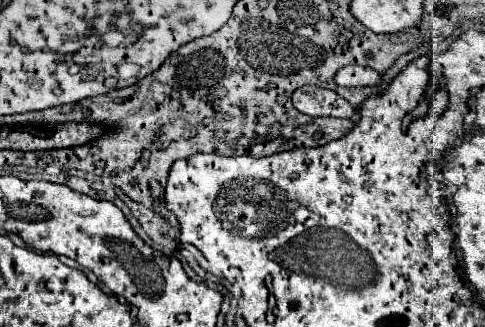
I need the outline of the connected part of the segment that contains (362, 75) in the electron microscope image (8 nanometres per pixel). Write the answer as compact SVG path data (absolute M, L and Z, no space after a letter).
M344 66L336 74L336 84L338 86L348 86L348 88L366 88L366 86L380 86L382 78L378 72L372 68L364 66Z

